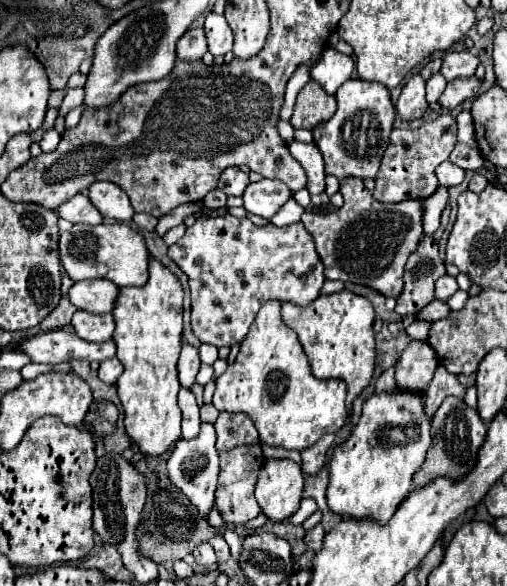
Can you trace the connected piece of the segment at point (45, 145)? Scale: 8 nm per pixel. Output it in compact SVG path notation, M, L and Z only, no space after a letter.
M51 128L51 130L47 130L47 132L43 134L43 140L39 142L39 146L41 146L41 150L45 150L45 152L53 152L53 148L59 144L59 140L61 140L61 134L59 134L55 128Z

